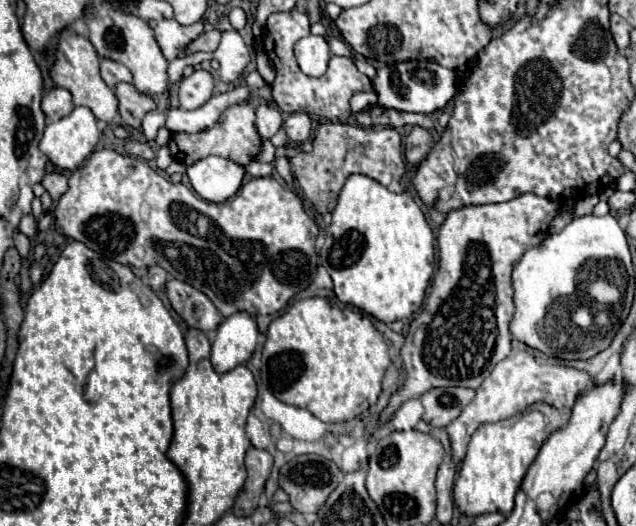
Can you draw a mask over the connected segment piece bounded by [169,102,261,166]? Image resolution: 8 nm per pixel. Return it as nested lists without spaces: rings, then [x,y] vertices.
[[[247,102],[245,106],[227,108],[221,114],[219,122],[211,130],[197,132],[197,134],[173,134],[169,140],[171,156],[185,166],[191,166],[197,160],[203,160],[207,156],[223,156],[223,158],[229,158],[241,166],[247,166],[261,150],[261,138],[255,130],[255,108],[249,104],[251,102]]]

